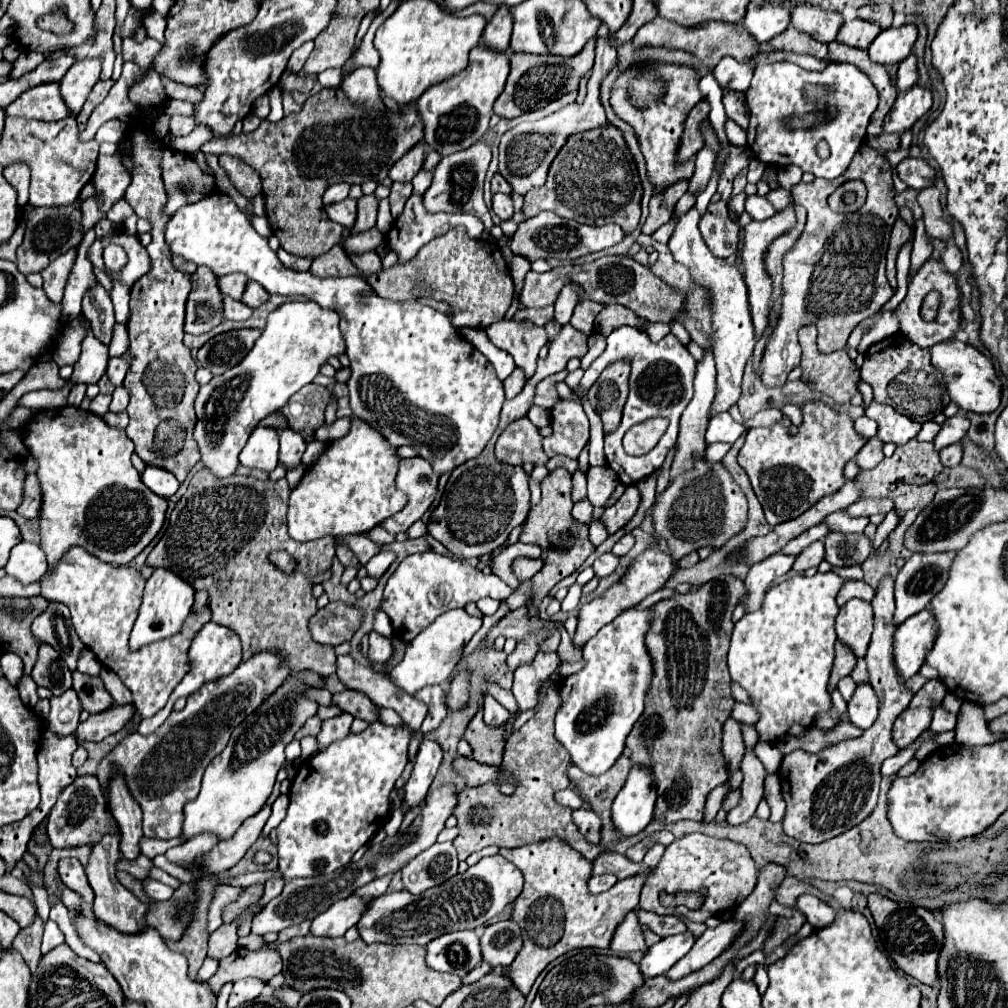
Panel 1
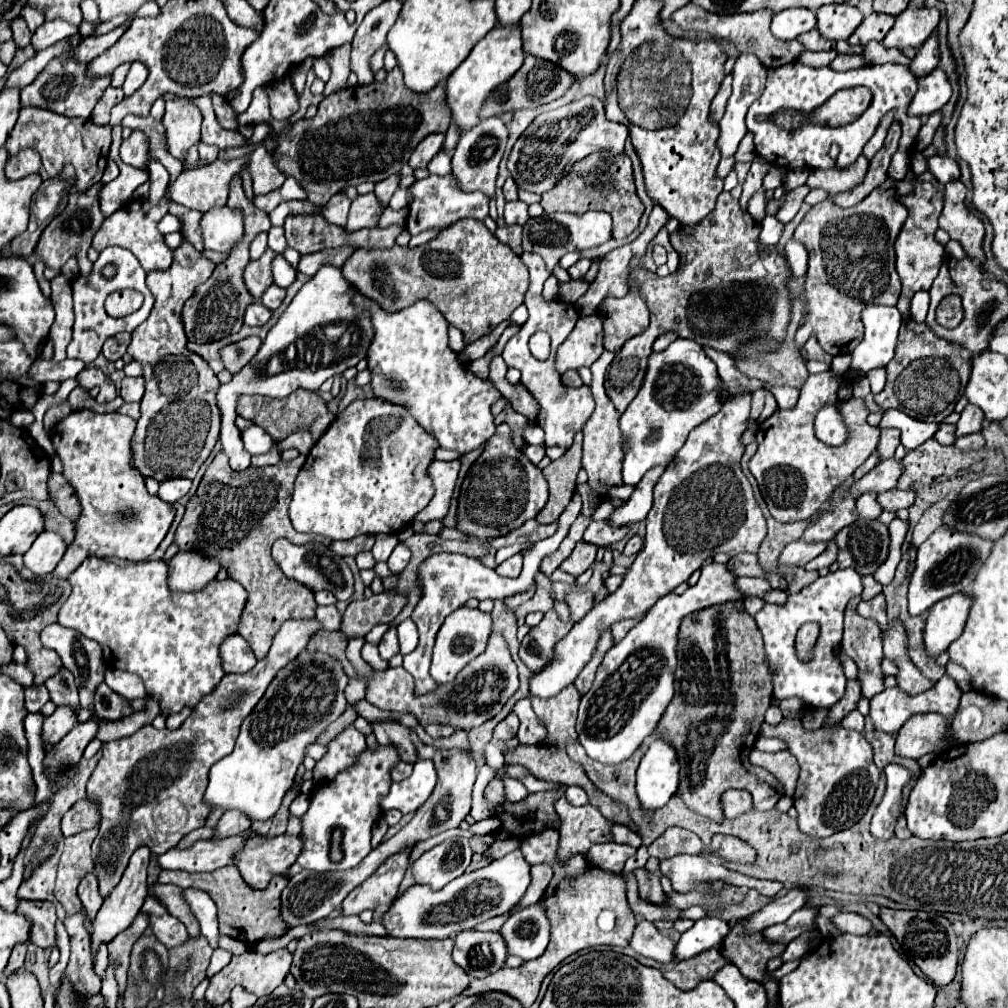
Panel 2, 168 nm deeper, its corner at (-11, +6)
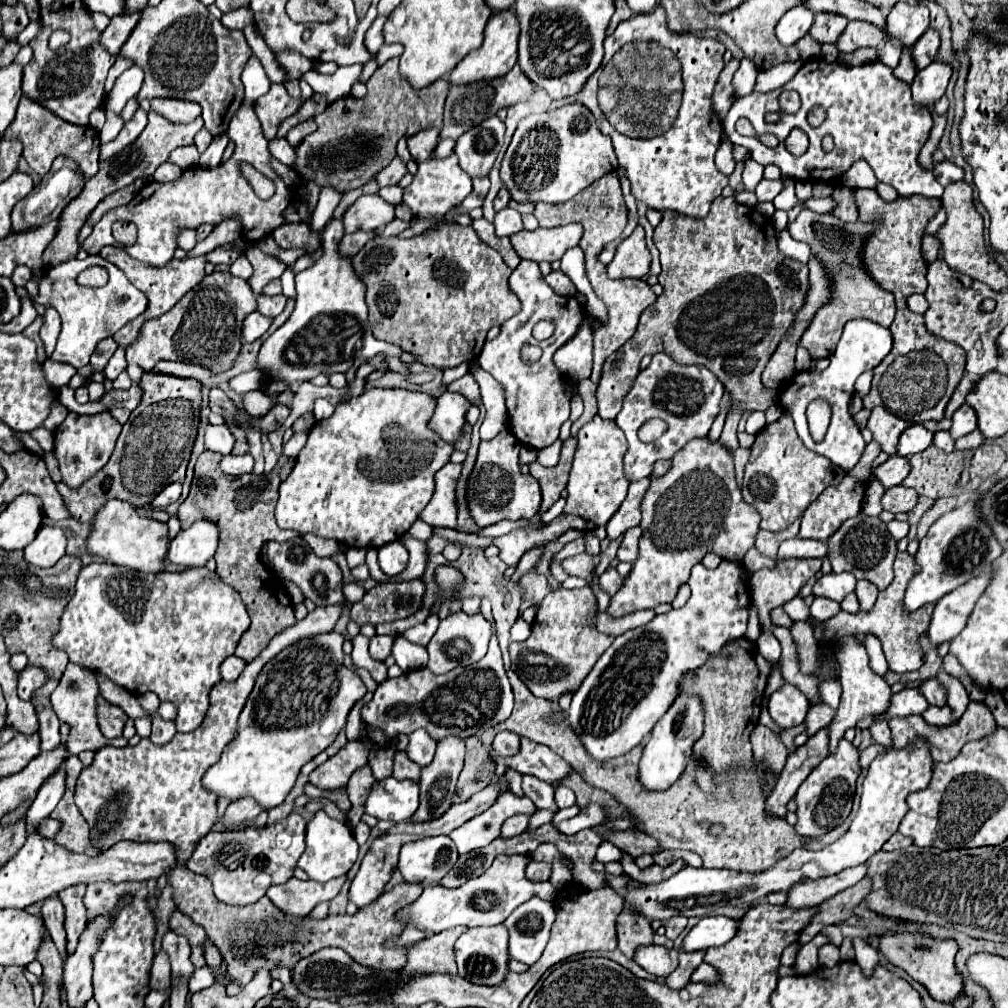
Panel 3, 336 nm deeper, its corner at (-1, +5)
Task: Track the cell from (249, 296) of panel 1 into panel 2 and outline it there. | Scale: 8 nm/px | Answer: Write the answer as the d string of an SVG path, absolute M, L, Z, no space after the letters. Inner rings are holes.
M271 285L271 287L269 287L265 293L263 293L261 303L263 303L267 309L275 311L275 309L277 309L277 307L283 303L285 295L287 295L287 291L285 291L285 289L281 289L281 287L277 287L277 285Z

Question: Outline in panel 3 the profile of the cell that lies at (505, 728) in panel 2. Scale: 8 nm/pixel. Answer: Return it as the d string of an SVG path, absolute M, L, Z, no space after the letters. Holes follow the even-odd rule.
M501 730L495 734L493 740L493 754L495 756L511 756L519 748L519 736L511 730Z

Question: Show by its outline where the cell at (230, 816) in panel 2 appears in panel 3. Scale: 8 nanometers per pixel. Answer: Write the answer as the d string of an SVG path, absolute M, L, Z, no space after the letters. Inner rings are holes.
M237 800L237 802L231 802L229 808L225 810L225 816L223 816L223 828L225 830L233 830L233 828L239 828L241 824L245 824L247 820L253 820L259 812L263 812L263 808L255 802L255 800Z

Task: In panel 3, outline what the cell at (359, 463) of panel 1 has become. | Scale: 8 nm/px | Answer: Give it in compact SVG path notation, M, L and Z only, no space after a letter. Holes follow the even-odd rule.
M373 388L337 404L329 418L319 420L309 430L307 444L295 460L295 468L279 486L275 508L279 528L295 530L299 534L311 532L319 538L337 540L349 548L379 548L401 538L429 504L435 486L433 474L449 462L449 454L453 452L451 444L445 444L427 428L431 414L431 394L403 388Z

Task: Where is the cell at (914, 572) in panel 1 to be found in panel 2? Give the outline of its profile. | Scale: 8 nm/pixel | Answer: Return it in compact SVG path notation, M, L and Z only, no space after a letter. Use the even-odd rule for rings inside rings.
M947 527L937 529L919 549L917 549L917 567L909 583L909 613L921 615L923 611L931 609L937 601L967 591L979 573L979 567L991 555L993 541L983 539L979 535L967 535L961 531L951 531Z

